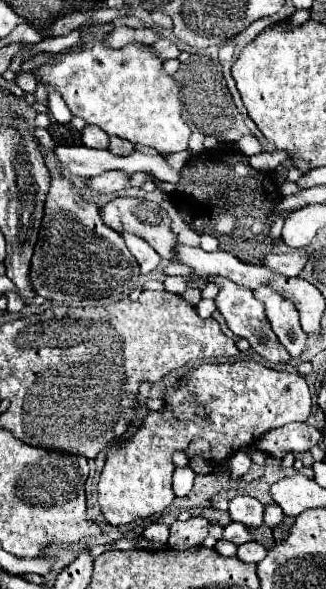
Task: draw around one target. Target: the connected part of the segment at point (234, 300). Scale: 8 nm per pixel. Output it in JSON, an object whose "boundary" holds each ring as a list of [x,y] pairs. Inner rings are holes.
{"boundary":[[[208,277],[206,281],[214,281],[214,283],[220,285],[220,293],[216,297],[216,305],[218,305],[218,311],[224,315],[226,325],[232,329],[234,335],[248,339],[250,345],[252,345],[252,351],[256,351],[258,355],[262,355],[264,359],[268,359],[272,363],[286,363],[290,359],[290,353],[282,347],[282,343],[274,335],[274,331],[270,329],[270,323],[266,321],[264,305],[258,299],[254,299],[250,289],[234,285],[232,281],[226,281],[226,279],[220,279],[220,277]]]}

